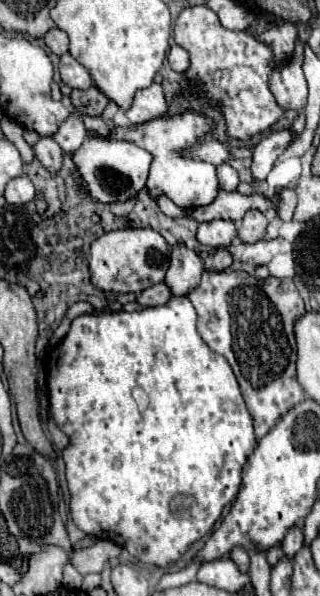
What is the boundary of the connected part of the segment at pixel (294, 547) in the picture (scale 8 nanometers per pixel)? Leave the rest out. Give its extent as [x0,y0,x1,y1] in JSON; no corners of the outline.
[282,527,304,559]

